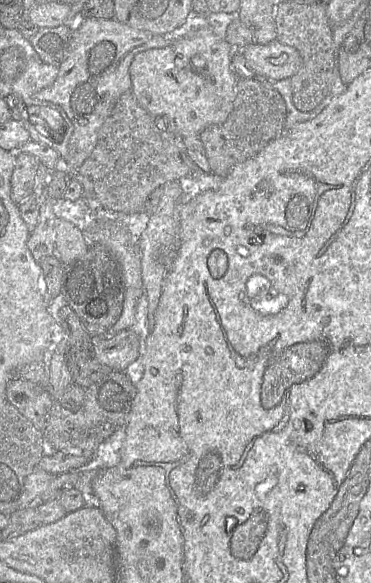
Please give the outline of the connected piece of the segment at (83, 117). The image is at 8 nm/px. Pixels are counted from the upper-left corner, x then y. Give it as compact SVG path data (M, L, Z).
M80 17L79 21L76 21L65 58L58 67L56 80L34 94L34 98L38 100L60 106L73 124L68 155L60 165L69 175L70 172L78 172L79 167L94 150L99 130L120 96L131 91L129 67L135 56L148 49L167 47L183 34L184 29L181 27L171 34L157 35L131 28L115 18Z

